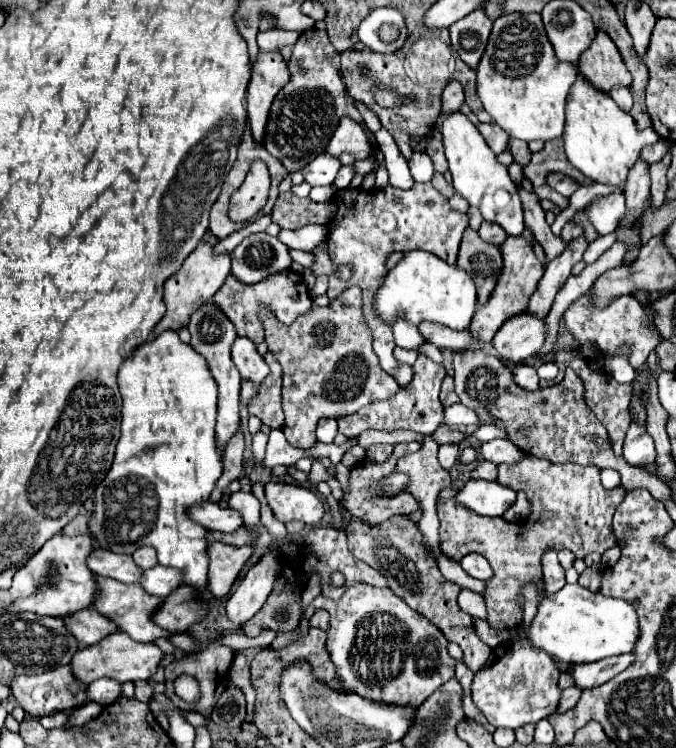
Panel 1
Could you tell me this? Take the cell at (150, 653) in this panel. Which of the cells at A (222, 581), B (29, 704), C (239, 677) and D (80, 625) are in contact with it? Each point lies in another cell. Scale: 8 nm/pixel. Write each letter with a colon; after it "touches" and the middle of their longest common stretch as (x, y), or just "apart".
A: apart
B: touches (76, 676)
C: apart
D: touches (100, 640)

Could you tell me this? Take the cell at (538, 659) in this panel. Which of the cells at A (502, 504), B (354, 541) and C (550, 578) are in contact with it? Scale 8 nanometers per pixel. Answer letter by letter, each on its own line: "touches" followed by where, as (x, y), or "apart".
A: apart
B: touches (486, 662)
C: apart

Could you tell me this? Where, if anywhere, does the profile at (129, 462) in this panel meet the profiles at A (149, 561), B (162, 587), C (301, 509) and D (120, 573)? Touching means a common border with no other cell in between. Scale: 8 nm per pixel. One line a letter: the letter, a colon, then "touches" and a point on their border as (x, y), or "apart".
A: touches (149, 546)
B: touches (175, 568)
C: apart
D: touches (113, 552)

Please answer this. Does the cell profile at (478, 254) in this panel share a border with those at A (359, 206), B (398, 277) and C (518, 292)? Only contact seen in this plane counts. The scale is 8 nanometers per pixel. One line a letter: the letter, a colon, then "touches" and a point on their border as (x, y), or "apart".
A: touches (459, 245)
B: touches (473, 280)
C: touches (497, 277)

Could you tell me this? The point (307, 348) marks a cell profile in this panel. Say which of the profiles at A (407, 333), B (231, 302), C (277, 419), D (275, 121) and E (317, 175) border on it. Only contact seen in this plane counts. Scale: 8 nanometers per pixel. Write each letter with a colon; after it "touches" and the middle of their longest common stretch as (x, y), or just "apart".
A: apart
B: touches (277, 318)
C: touches (281, 386)
D: apart
E: apart

